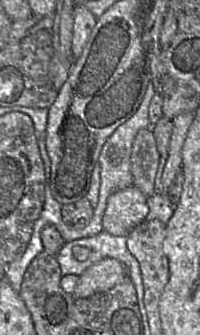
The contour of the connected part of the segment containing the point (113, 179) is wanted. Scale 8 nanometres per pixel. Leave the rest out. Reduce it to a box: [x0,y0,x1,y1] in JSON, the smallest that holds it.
[72,85,159,238]

